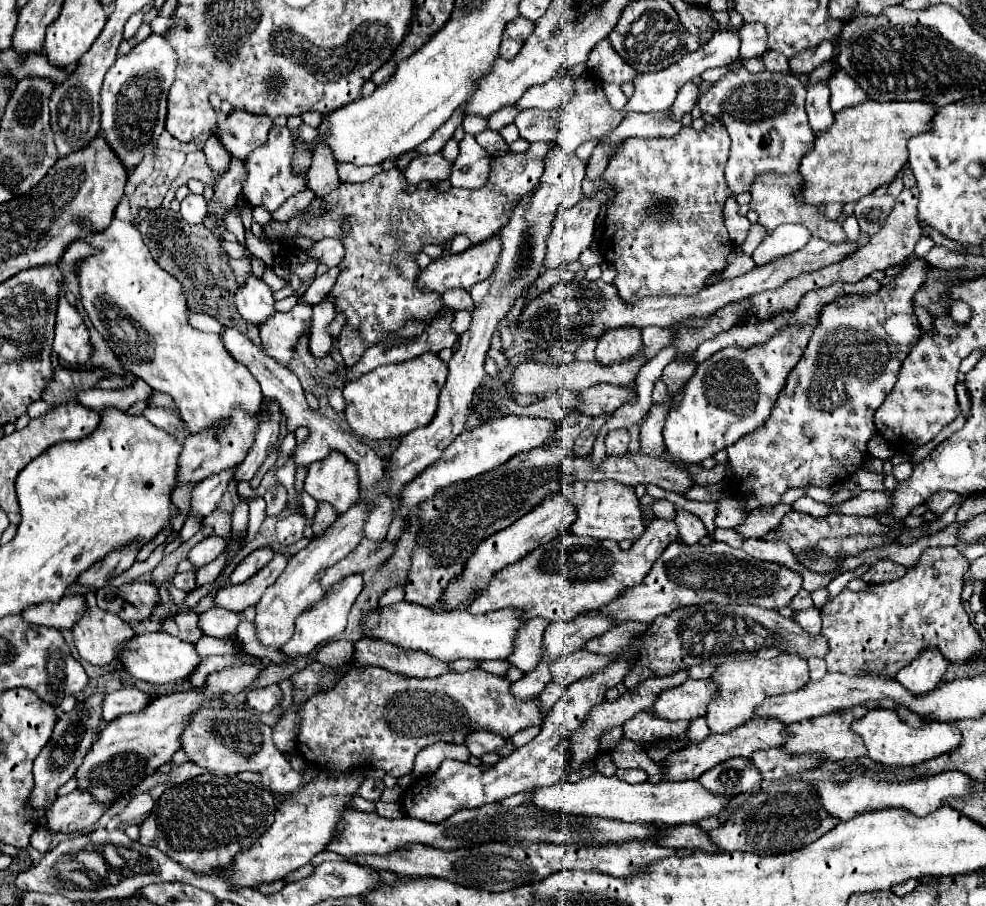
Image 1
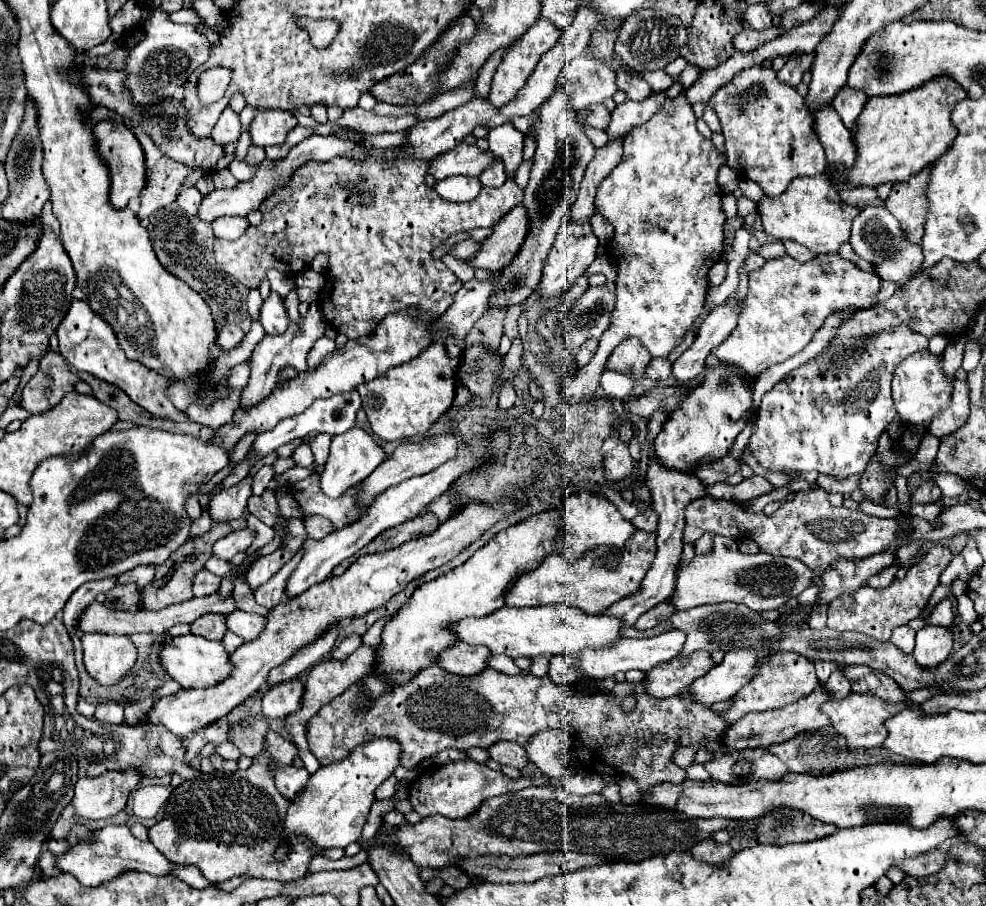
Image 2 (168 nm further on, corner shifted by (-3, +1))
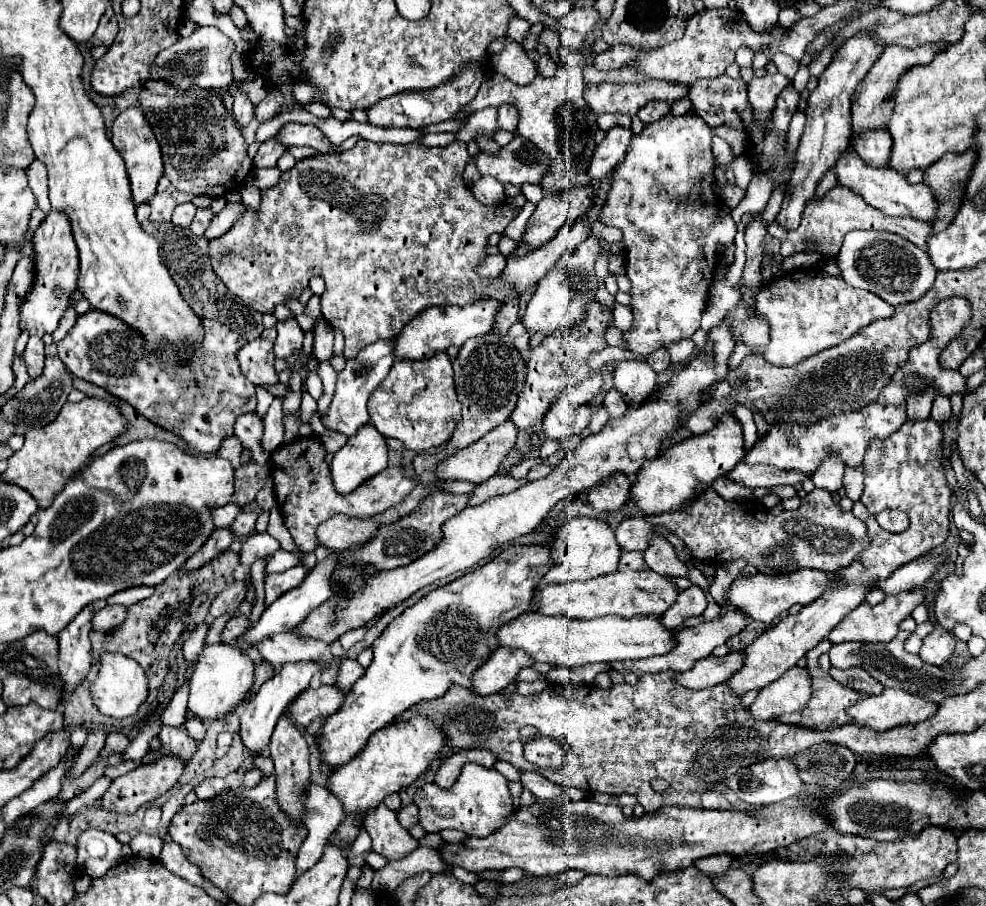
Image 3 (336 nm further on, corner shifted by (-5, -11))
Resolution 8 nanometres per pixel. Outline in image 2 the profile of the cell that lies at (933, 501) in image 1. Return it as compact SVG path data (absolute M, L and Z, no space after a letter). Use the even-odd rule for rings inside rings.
M933 481L921 485L911 494L911 504L933 504L942 497L941 490Z

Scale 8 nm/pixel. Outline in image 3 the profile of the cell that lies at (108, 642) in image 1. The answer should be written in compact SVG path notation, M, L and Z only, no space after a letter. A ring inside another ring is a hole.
M103 654L97 678L91 684L91 698L101 714L111 718L129 718L141 708L147 696L149 696L147 676L137 662L131 662L131 658L121 654Z

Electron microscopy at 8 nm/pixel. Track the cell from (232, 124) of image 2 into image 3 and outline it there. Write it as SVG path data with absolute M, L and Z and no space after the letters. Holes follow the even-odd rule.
M235 82L229 84L229 92L233 96L233 108L231 108L231 112L235 114L235 122L239 122L239 126L245 128L251 122L251 118L255 116L255 106L251 104L251 100L247 98L247 94Z

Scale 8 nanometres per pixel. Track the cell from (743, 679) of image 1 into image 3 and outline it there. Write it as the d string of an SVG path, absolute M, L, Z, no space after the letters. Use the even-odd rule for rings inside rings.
M795 666L795 670L787 670L783 678L765 686L755 702L749 706L751 716L759 720L771 720L787 712L799 710L811 698L811 680L805 668Z

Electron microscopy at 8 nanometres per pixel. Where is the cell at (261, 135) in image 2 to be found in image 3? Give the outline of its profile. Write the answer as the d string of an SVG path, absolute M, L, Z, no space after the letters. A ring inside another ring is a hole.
M287 124L277 134L277 138L281 142L287 142L287 146L311 146L317 152L329 152L329 150L343 152L343 150L349 150L359 140L353 136L353 138L341 142L339 146L335 146L329 142L329 138L315 124Z

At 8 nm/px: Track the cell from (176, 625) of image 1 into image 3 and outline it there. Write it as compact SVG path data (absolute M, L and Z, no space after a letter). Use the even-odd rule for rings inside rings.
M243 614L233 616L233 618L227 622L225 630L223 630L223 642L225 642L225 644L235 642L235 638L239 638L239 634L243 634L249 626L251 626L249 616L243 616Z

